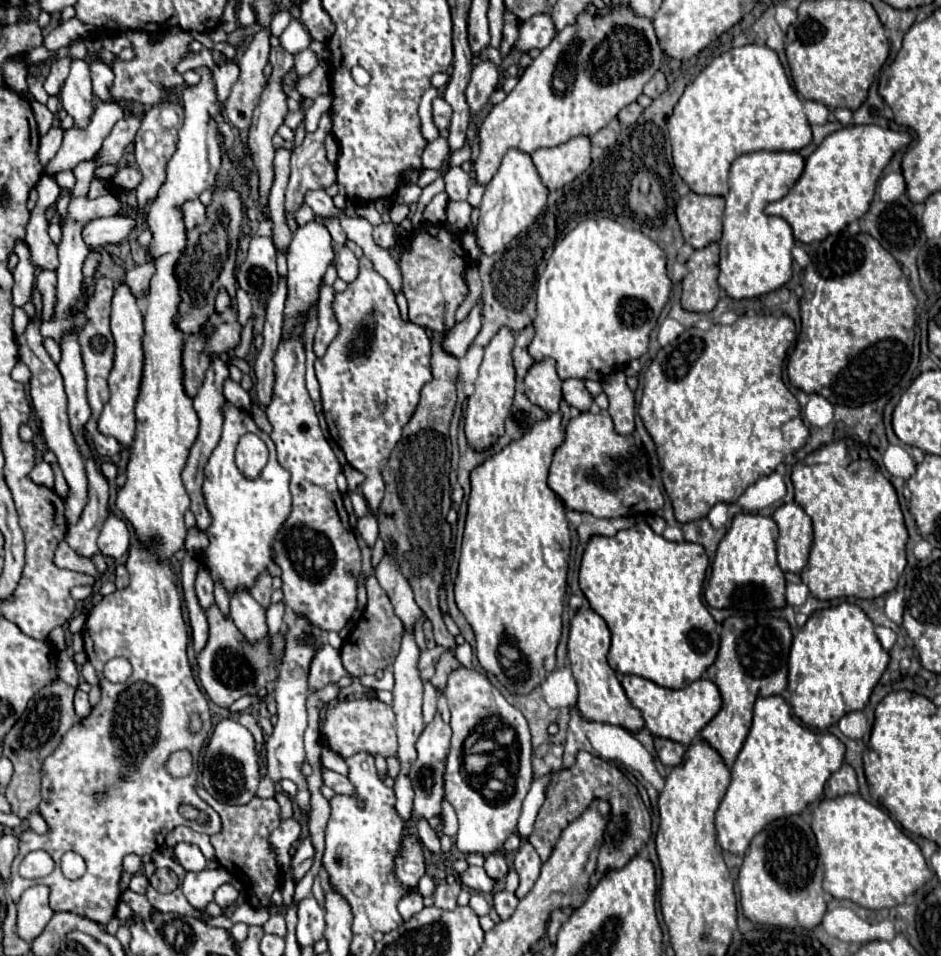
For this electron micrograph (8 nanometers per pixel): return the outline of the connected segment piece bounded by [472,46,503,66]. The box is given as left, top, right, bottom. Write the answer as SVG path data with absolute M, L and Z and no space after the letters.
M489 46L482 51L480 55L473 57L472 64L475 66L486 59L493 61L497 66L499 66L503 60L500 51Z

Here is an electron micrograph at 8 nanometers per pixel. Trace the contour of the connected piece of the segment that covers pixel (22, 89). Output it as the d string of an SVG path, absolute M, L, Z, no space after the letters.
M6 61L6 65L2 67L4 81L6 81L14 91L18 91L18 93L22 93L24 97L28 97L30 101L34 101L32 95L30 95L30 91L28 91L28 85L26 85L26 73L28 73L28 69L26 69L26 63L24 63L24 61Z

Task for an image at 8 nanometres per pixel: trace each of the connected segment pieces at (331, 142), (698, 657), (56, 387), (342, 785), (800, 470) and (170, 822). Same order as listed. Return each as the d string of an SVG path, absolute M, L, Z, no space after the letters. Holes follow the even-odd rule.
M326 133L326 139L324 139L324 147L326 147L326 153L328 153L328 161L330 163L336 163L338 159L338 141L334 139L332 133Z
M638 519L630 529L618 531L614 537L596 535L588 541L580 563L580 589L612 633L608 663L616 673L638 675L668 689L684 689L704 675L720 647L716 621L702 603L706 569L708 557L702 545L666 541L662 535L656 535L644 519Z
M34 287L32 289L32 299L34 303L34 317L28 319L28 325L26 325L26 331L22 335L17 337L19 359L22 360L32 371L32 377L30 377L30 397L32 397L32 407L34 407L34 415L36 419L40 421L40 429L42 429L42 435L46 439L46 445L50 447L50 451L54 451L54 455L58 457L58 465L70 485L70 497L66 499L66 519L68 523L76 523L80 519L80 513L86 505L86 499L88 499L88 493L86 493L86 473L84 473L84 463L80 459L80 453L78 453L78 447L74 443L74 437L72 437L72 431L68 427L68 415L66 415L66 393L64 393L64 385L62 385L62 375L56 367L56 363L50 359L50 355L46 353L46 349L43 345L44 337L40 333L40 325L42 325L42 295L40 291Z
M320 765L320 771L322 771L322 781L324 781L326 787L334 789L336 793L344 793L344 795L352 795L354 793L354 787L350 785L350 781L344 775L334 773L334 771L326 769L324 765Z
M840 439L826 447L820 447L804 461L798 461L794 465L792 483L796 503L806 511L814 525L814 543L810 549L810 559L800 573L802 583L810 589L812 597L820 601L838 597L878 599L894 591L906 567L908 533L904 527L904 517L896 499L896 491L890 481L880 473L876 463L870 459L866 447L852 439Z
M134 541L134 543L130 545L130 551L128 551L126 569L128 569L128 573L130 573L130 585L128 585L126 589L114 591L112 595L106 595L106 597L90 611L90 615L88 615L88 619L86 619L86 625L84 625L84 629L82 629L84 651L86 651L90 663L94 665L94 669L96 669L96 673L98 673L98 677L100 677L102 701L92 709L92 713L90 713L88 717L84 717L80 723L76 723L76 725L62 737L62 743L58 745L58 749L56 749L50 757L46 757L46 761L44 761L44 765L42 765L42 803L40 803L40 815L42 815L42 817L46 819L46 823L50 825L50 831L48 831L46 835L36 835L34 831L28 829L28 831L24 831L24 833L20 835L20 853L16 855L16 859L14 859L14 863L12 863L12 875L10 875L10 885L12 885L12 895L10 895L10 897L14 899L14 903L20 899L20 895L22 895L24 889L28 889L30 885L36 885L36 883L44 883L44 885L50 887L50 907L52 907L54 911L76 913L76 915L88 917L88 919L92 919L92 921L96 921L96 923L100 923L100 925L106 925L106 923L112 919L112 915L116 913L116 905L118 905L118 901L120 901L118 885L120 885L122 857L124 857L124 855L136 853L136 855L142 857L142 855L146 855L146 853L152 853L152 851L160 849L160 847L164 845L166 835L168 835L174 827L178 827L178 825L188 825L188 827L192 827L192 829L196 829L196 831L200 831L200 833L208 833L208 835L214 835L214 833L220 831L220 817L218 817L218 813L216 813L214 809L210 809L210 805L204 803L204 801L198 797L198 793L196 793L196 773L198 773L198 769L194 767L194 771L192 771L188 777L182 777L182 779L170 777L168 771L164 769L164 763L166 763L166 759L170 757L170 753L172 753L172 751L178 751L178 749L188 749L188 751L192 753L194 761L198 761L200 747L202 747L206 735L208 735L212 729L212 718L208 701L206 701L206 697L200 693L200 689L198 689L198 685L196 685L196 681L194 681L194 675L192 675L188 657L186 657L188 629L186 629L186 623L184 623L184 619L182 619L182 601L180 601L180 595L178 595L178 589L176 589L176 583L174 583L172 565L170 565L168 561L162 561L162 559L152 551L150 545L142 545L140 541ZM112 657L126 657L126 659L132 663L134 671L132 671L132 675L130 675L130 679L128 679L126 683L110 683L110 681L102 675L104 663L110 661ZM190 713L200 713L200 717L202 717L202 721L204 721L202 731L196 733L196 735L188 733L188 719L190 719ZM180 805L190 805L190 807L194 807L194 809L198 809L198 811L204 811L204 813L208 815L208 821L206 821L206 823L198 823L198 821L194 821L194 819L184 819L184 817L180 815ZM34 849L44 849L44 851L48 851L50 857L56 861L56 867L54 867L54 871L52 871L50 875L46 875L46 877L42 877L42 879L28 879L28 881L26 881L26 879L22 879L22 877L18 875L18 865L20 865L20 861L22 861L30 851L34 851ZM66 851L76 851L76 853L80 853L80 855L84 857L86 867L88 867L86 873L84 873L84 877L80 877L80 879L76 879L76 881L70 881L70 879L64 877L64 873L60 871L60 857L62 857Z

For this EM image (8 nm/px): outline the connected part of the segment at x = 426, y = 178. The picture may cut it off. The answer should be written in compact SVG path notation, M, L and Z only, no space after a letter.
M442 165L442 167L438 167L438 169L424 169L424 171L420 173L418 183L432 183L432 181L436 181L438 177L442 177L444 171L446 171L446 165Z

